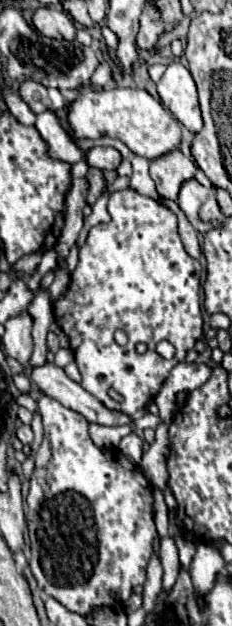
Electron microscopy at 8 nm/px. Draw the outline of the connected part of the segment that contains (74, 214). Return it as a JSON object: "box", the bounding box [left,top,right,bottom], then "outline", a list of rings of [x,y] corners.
{"box":[55,151,89,263],"outline":[[[86,151],[83,152],[83,158],[73,165],[73,175],[77,175],[77,183],[73,183],[73,191],[69,191],[67,203],[65,203],[65,227],[55,247],[57,263],[67,261],[69,251],[75,245],[77,235],[83,227],[83,207],[87,205],[85,203],[85,171],[89,169],[85,153]]]}

